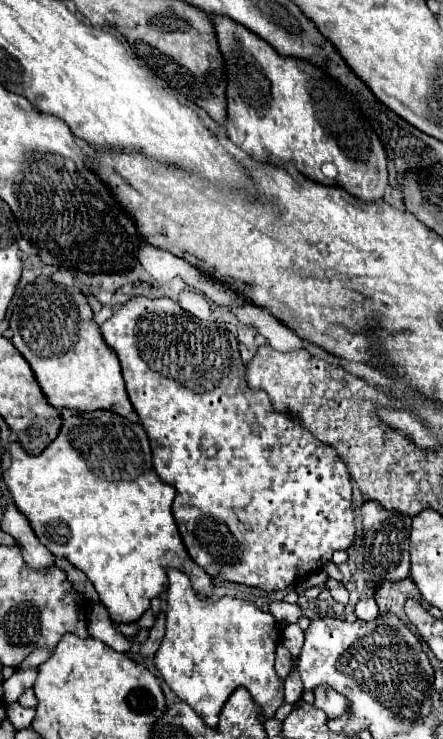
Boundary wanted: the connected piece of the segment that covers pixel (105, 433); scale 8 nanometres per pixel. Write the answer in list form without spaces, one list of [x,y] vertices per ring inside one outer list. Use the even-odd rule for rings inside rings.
[[[61,410],[63,426],[59,436],[39,454],[27,454],[19,442],[9,446],[11,466],[5,472],[5,482],[13,494],[17,508],[29,518],[37,538],[53,556],[69,560],[75,568],[83,570],[99,592],[101,602],[109,610],[117,624],[129,624],[139,620],[149,608],[151,600],[165,592],[167,568],[183,570],[197,594],[213,594],[211,576],[197,566],[179,536],[177,524],[171,514],[175,488],[165,484],[153,464],[149,440],[141,424],[125,420],[107,410],[81,414],[77,410]]]

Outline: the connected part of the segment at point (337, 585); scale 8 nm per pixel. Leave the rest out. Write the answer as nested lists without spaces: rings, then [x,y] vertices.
[[[329,578],[329,580],[319,587],[321,590],[327,588],[327,590],[331,592],[331,596],[333,596],[337,602],[341,602],[341,604],[347,604],[347,600],[349,600],[349,592],[345,590],[345,586],[343,586],[341,582],[337,582],[337,580],[331,580],[331,578]]]

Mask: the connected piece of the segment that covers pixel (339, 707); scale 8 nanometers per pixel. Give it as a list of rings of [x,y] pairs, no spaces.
[[[321,684],[321,688],[315,688],[313,694],[315,694],[313,704],[317,708],[321,708],[329,718],[335,718],[335,716],[341,716],[343,712],[347,712],[347,700],[333,688]]]

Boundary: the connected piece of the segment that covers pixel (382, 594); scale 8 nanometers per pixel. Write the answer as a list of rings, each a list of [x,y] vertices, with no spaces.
[[[407,576],[405,580],[399,580],[397,584],[381,584],[381,588],[375,592],[375,600],[379,604],[379,612],[381,614],[397,614],[405,620],[405,610],[403,604],[407,600],[407,596],[413,596],[417,600],[421,600],[421,594],[417,592],[417,586],[413,584],[411,576]]]

